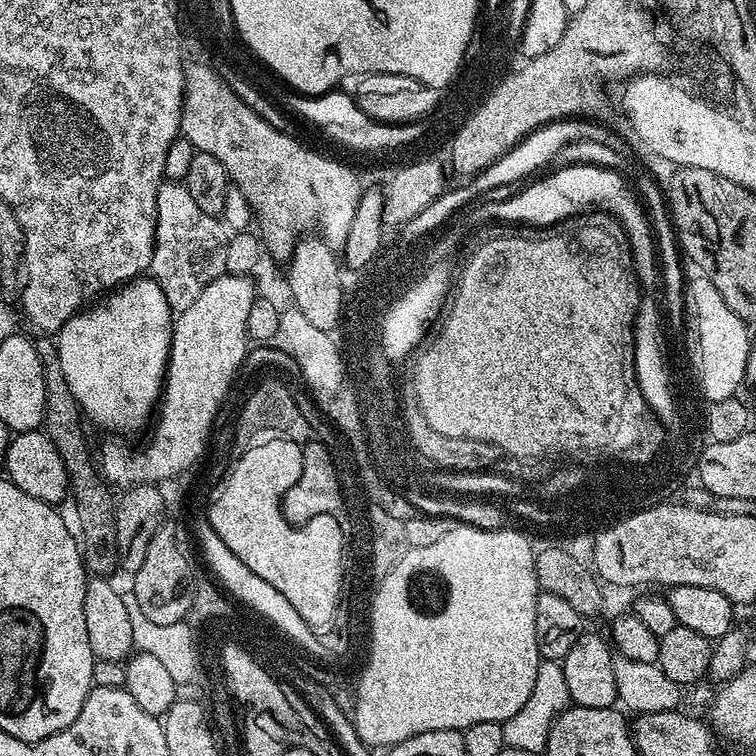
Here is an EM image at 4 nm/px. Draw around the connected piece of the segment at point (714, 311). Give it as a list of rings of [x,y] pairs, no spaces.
[[[696,274],[687,281],[684,290],[684,311],[687,319],[692,319],[692,332],[696,335],[696,356],[702,377],[706,378],[702,394],[708,402],[730,398],[741,390],[740,383],[745,383],[748,354],[754,347],[748,341],[749,325],[738,314],[726,306],[722,294],[718,294],[718,286],[710,282],[707,276]]]

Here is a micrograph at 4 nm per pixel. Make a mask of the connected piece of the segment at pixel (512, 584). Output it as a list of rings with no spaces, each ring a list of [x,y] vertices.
[[[457,526],[450,533],[445,534],[438,542],[434,542],[431,546],[418,546],[417,548],[409,548],[408,552],[400,562],[393,569],[386,574],[386,579],[371,593],[372,599],[372,653],[368,656],[368,665],[364,668],[364,673],[360,676],[360,681],[355,681],[354,687],[356,689],[356,712],[354,715],[355,726],[357,734],[361,736],[362,742],[371,746],[373,749],[387,750],[392,745],[398,742],[406,742],[406,738],[414,738],[418,734],[426,734],[434,730],[450,730],[455,728],[463,730],[474,726],[474,722],[494,722],[499,720],[501,722],[509,720],[514,714],[518,714],[518,710],[522,710],[522,706],[526,706],[526,698],[530,698],[530,690],[534,690],[534,678],[538,678],[538,666],[542,659],[540,651],[538,650],[538,638],[534,634],[534,606],[536,605],[536,598],[541,591],[540,584],[536,580],[536,552],[532,544],[520,532],[508,532],[509,530],[497,530],[494,532],[487,532],[486,529],[469,528],[467,526]]]

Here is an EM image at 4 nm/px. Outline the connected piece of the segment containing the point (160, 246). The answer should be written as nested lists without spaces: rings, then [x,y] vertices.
[[[183,183],[161,184],[156,198],[156,245],[150,276],[166,294],[173,313],[186,311],[210,282],[225,275],[227,237],[223,221],[199,209]]]

